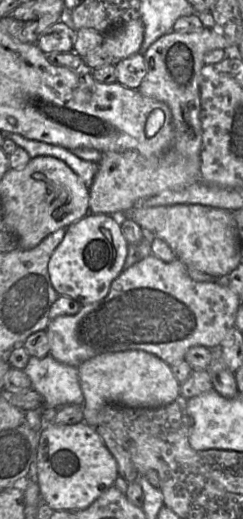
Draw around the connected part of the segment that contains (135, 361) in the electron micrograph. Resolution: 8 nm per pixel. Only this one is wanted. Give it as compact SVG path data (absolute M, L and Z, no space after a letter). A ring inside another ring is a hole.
M143 350L103 353L84 361L77 370L84 395L83 421L90 426L98 426L97 414L106 404L156 408L169 404L180 396L180 383L173 375L170 365Z

